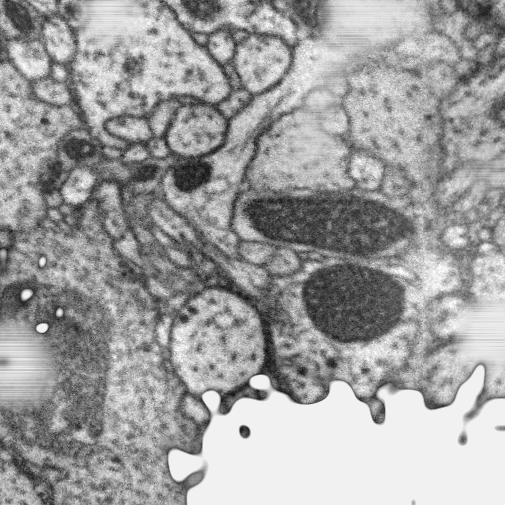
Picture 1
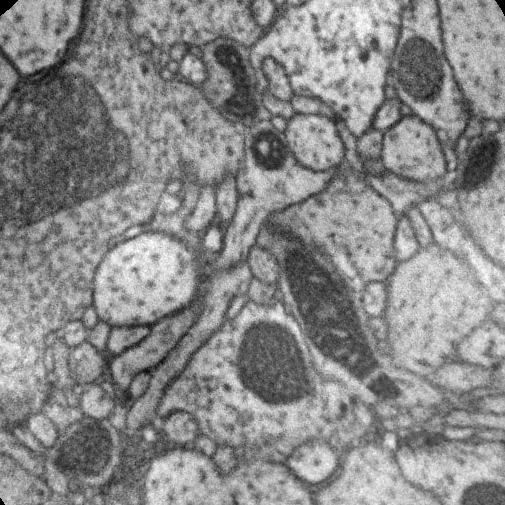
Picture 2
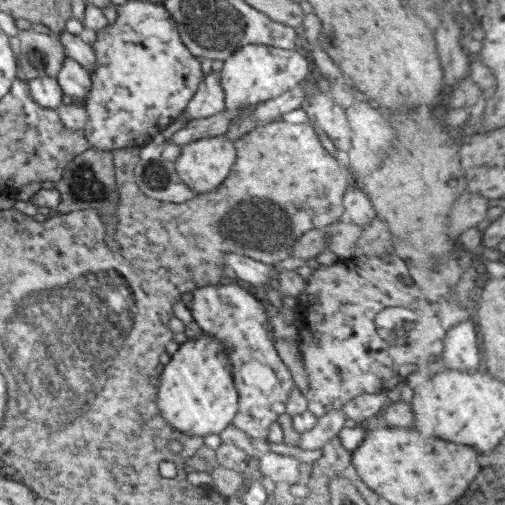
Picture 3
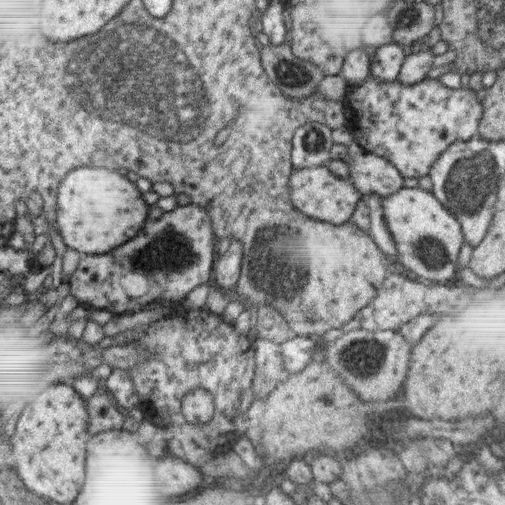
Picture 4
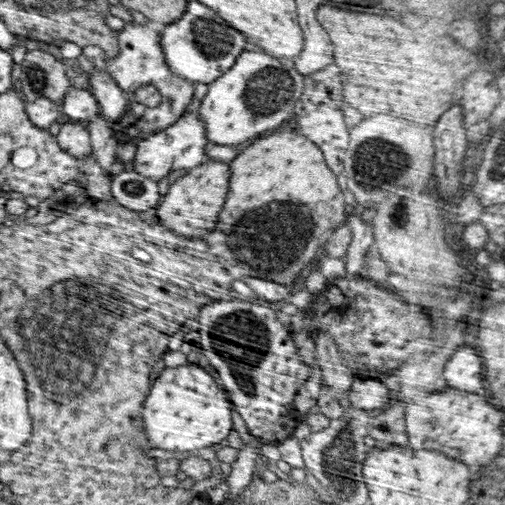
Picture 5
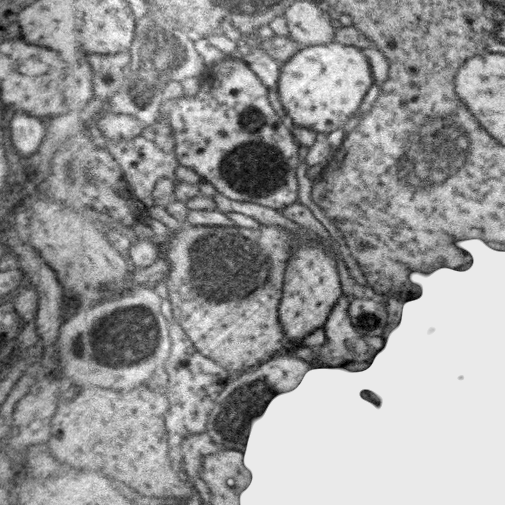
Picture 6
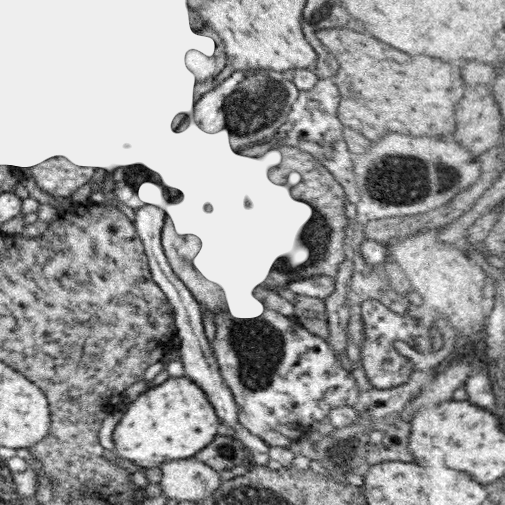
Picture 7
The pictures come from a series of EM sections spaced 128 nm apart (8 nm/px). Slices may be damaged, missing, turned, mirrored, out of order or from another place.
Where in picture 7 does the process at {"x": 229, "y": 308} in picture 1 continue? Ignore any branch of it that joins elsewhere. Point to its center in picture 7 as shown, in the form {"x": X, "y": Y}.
{"x": 170, "y": 421}

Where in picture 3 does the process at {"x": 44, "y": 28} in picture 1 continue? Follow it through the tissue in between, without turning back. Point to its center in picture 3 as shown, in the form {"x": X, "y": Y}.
{"x": 74, "y": 79}

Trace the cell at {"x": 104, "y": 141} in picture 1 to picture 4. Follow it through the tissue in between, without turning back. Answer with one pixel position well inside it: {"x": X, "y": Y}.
{"x": 411, "y": 124}

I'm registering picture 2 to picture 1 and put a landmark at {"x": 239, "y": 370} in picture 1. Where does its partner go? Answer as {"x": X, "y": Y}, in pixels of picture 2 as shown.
{"x": 150, "y": 311}

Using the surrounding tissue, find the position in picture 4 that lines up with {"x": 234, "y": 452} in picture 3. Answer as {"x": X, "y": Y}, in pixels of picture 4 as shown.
{"x": 52, "y": 260}

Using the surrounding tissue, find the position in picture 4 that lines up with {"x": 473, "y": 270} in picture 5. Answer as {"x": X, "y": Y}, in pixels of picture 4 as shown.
{"x": 265, "y": 483}

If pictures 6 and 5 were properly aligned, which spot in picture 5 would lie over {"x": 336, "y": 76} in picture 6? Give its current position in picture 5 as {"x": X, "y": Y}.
{"x": 167, "y": 427}

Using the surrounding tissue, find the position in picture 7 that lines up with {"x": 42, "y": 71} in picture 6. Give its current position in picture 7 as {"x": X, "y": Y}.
{"x": 462, "y": 441}

